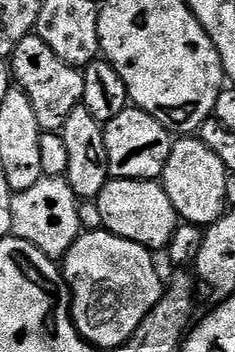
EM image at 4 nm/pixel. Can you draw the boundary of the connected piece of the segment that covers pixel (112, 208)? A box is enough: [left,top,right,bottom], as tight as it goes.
[95,179,179,251]

